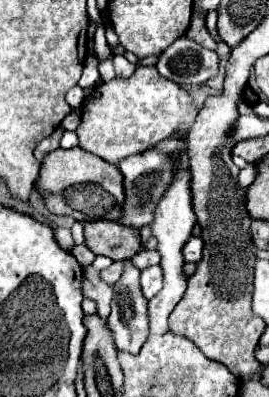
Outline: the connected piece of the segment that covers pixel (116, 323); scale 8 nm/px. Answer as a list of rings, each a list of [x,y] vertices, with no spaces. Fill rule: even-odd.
[[[127,261],[123,277],[115,283],[115,295],[111,301],[111,315],[107,319],[117,349],[137,355],[149,335],[147,299],[141,293],[139,269]]]

